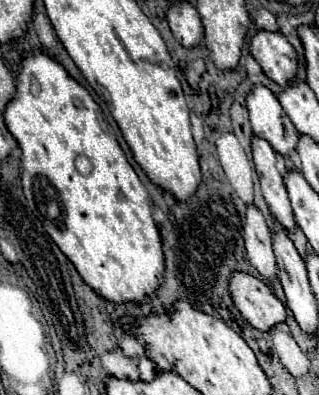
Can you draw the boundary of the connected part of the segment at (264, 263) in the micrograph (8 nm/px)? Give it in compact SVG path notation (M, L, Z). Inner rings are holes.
M247 208L247 222L245 222L245 248L249 262L257 268L263 278L273 280L277 276L277 262L271 244L271 230L259 212L259 208Z

